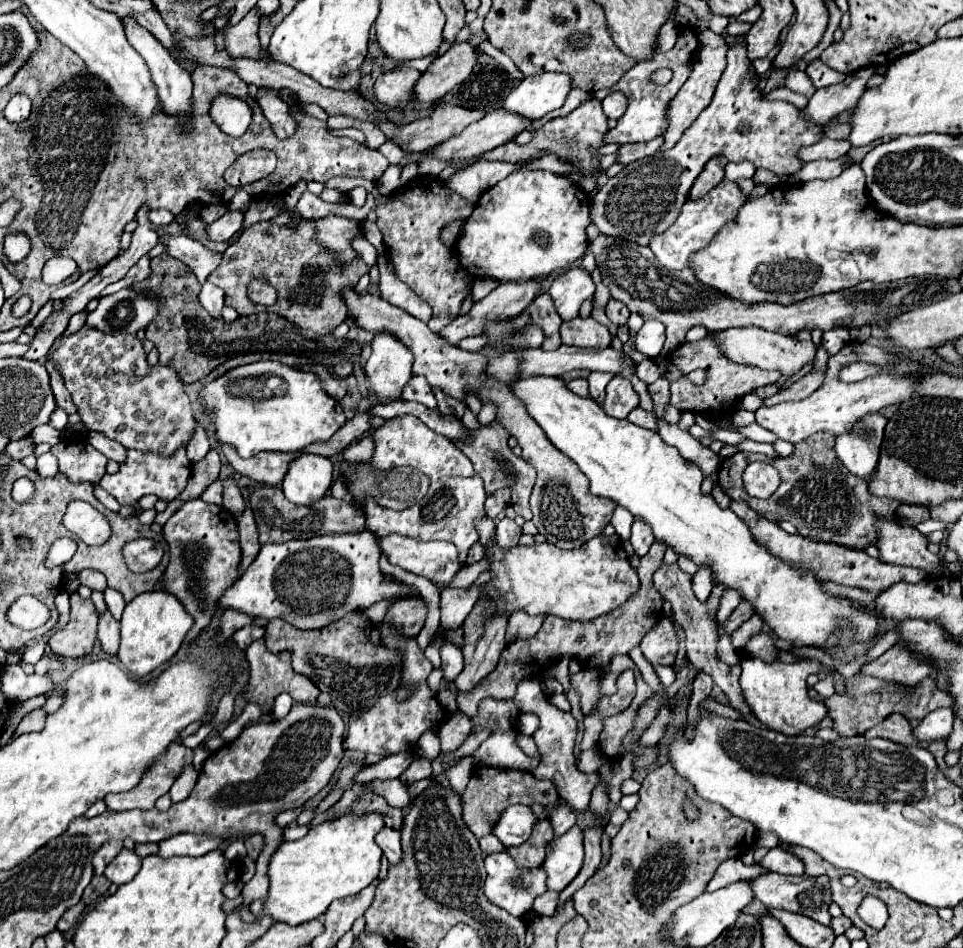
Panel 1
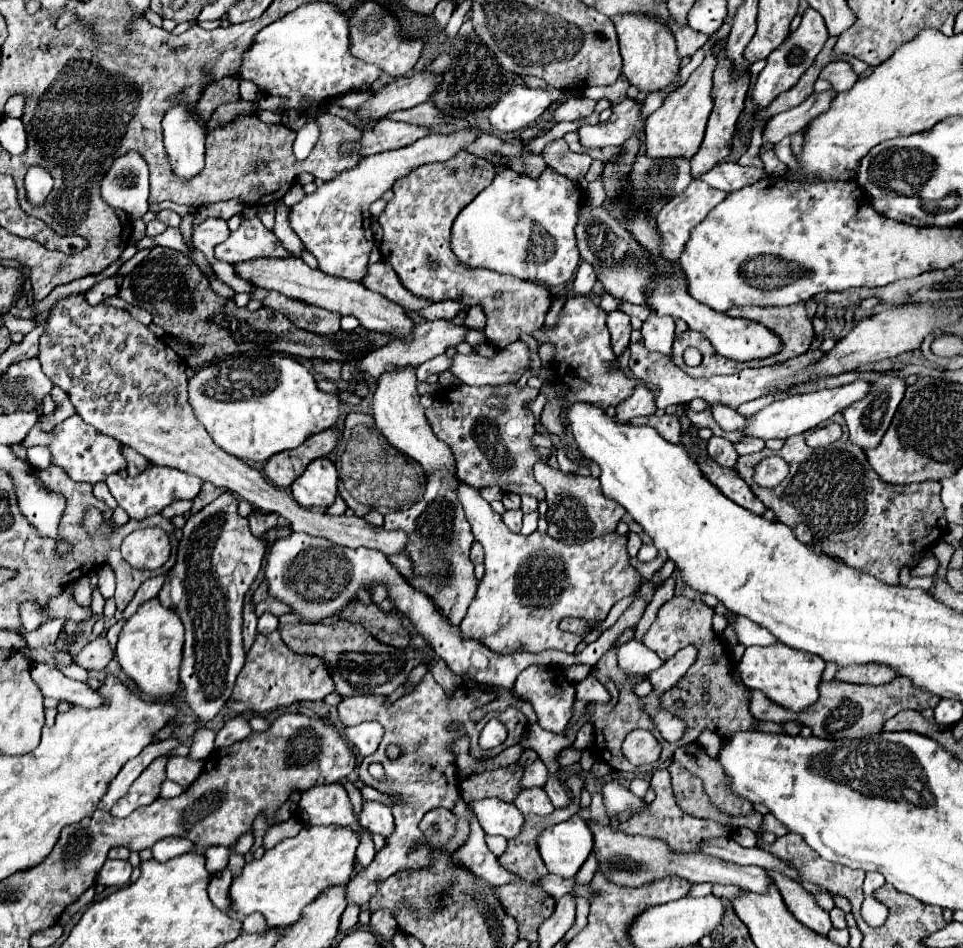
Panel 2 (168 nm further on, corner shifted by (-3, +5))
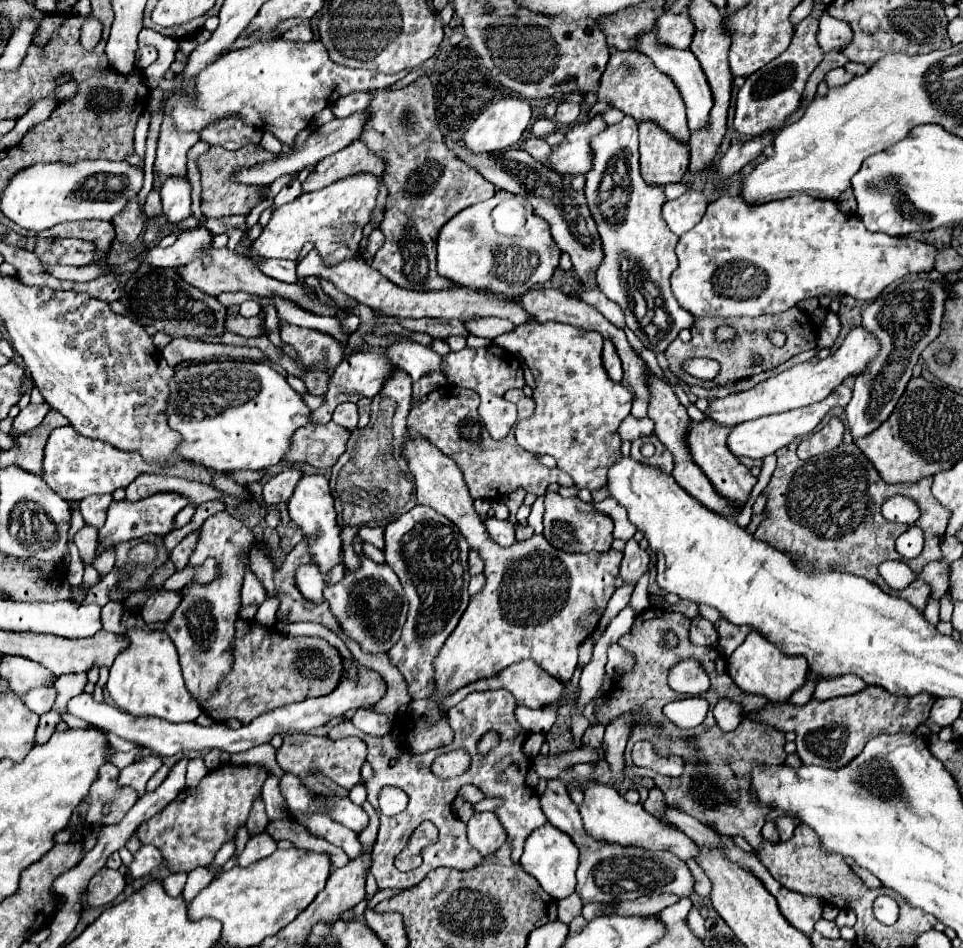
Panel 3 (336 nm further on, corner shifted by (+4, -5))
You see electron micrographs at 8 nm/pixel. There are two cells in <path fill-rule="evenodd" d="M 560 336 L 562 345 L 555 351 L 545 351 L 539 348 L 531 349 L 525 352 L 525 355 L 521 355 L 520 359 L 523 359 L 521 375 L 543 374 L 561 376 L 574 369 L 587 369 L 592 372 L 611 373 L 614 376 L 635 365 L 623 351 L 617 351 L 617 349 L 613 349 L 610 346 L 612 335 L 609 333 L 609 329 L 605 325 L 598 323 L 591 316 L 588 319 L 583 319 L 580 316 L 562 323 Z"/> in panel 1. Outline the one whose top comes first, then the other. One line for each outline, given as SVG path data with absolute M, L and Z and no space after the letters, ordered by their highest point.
M591 316L588 319L576 317L561 324L562 344L582 348L606 348L610 346L612 335L605 325Z
M562 344L555 351L531 349L521 355L520 359L523 359L521 375L561 376L574 369L587 369L592 372L611 373L614 376L635 365L623 351L617 351L611 346L601 349Z

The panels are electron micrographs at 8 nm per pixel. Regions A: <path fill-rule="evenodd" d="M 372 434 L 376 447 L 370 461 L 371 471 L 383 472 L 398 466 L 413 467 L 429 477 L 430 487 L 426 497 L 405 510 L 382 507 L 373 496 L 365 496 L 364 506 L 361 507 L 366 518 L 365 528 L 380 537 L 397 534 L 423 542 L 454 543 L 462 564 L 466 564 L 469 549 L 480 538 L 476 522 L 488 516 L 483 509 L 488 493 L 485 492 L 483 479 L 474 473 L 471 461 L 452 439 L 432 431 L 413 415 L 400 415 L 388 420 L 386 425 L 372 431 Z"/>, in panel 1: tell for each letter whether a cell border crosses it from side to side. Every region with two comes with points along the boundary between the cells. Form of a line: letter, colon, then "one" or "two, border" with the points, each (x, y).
A: one

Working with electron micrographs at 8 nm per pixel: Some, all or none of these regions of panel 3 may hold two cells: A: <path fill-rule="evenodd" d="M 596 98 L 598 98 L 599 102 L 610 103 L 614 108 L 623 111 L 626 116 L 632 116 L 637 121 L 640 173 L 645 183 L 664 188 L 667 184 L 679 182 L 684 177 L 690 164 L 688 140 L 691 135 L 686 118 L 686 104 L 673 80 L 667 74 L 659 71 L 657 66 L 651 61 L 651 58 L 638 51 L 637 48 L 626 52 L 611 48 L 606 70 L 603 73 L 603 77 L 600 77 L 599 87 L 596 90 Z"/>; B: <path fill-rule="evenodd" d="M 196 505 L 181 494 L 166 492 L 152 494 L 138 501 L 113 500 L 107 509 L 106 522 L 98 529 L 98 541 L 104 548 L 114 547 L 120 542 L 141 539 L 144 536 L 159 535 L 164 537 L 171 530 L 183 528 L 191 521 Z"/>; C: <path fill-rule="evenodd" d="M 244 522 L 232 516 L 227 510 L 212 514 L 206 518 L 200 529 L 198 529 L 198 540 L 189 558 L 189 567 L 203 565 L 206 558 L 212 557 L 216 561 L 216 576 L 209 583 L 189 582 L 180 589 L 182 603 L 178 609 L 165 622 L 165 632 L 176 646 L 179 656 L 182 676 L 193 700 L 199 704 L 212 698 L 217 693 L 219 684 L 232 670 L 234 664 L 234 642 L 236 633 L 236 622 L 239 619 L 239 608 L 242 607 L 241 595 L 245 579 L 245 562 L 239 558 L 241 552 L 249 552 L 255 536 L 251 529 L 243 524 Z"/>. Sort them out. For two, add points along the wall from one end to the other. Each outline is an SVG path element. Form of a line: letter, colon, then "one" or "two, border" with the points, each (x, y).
A: two, border (638, 123), (644, 119), (651, 119), (672, 136), (687, 141)
B: two, border (191, 504), (185, 505), (173, 517), (174, 528)
C: one

